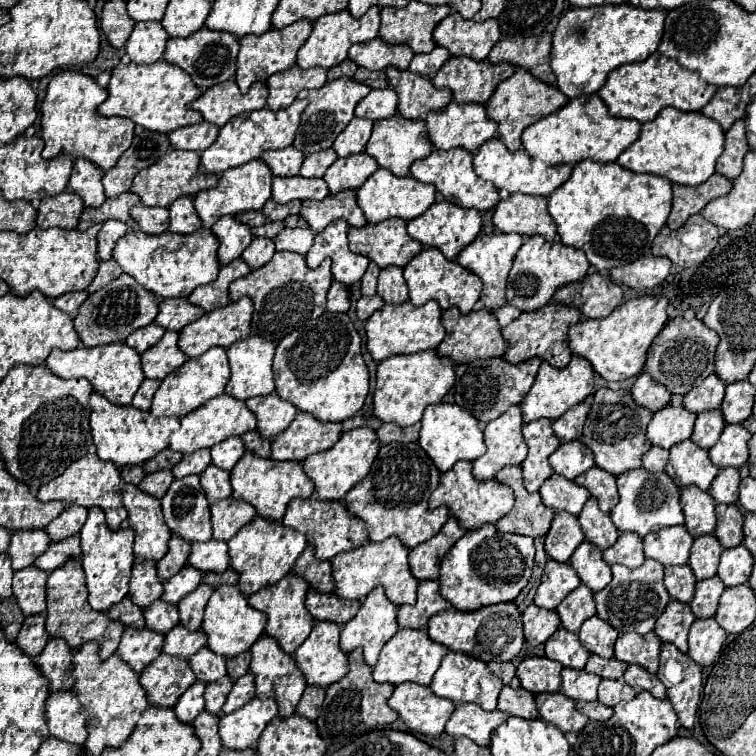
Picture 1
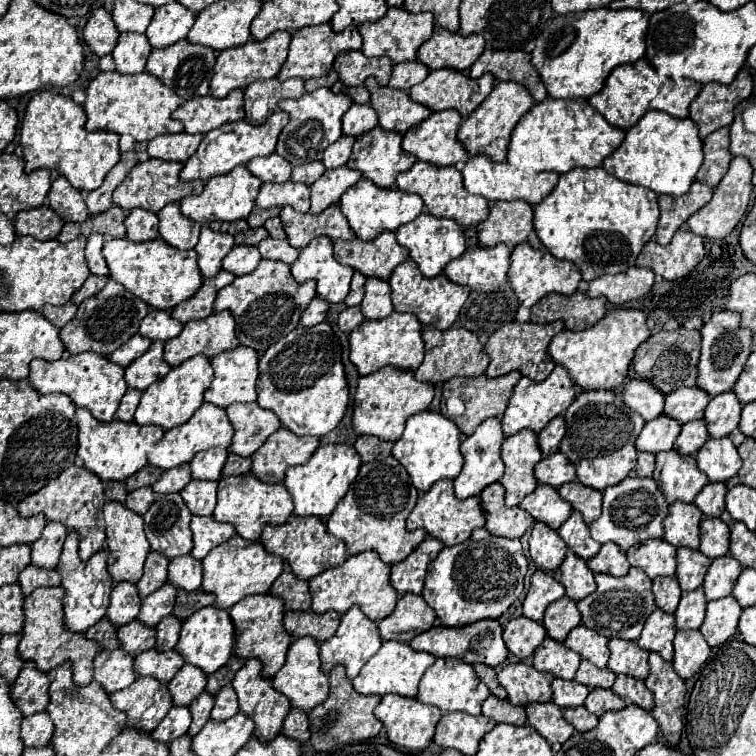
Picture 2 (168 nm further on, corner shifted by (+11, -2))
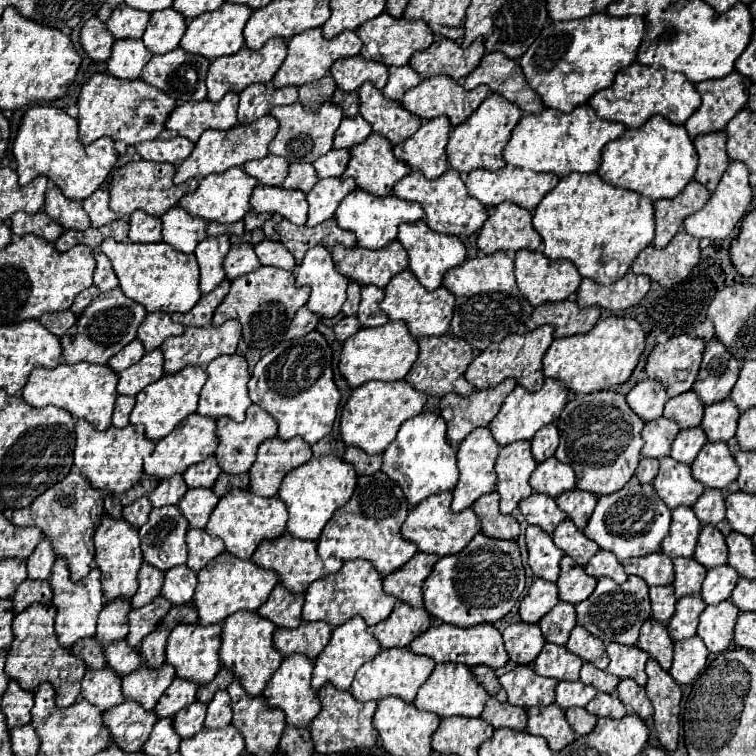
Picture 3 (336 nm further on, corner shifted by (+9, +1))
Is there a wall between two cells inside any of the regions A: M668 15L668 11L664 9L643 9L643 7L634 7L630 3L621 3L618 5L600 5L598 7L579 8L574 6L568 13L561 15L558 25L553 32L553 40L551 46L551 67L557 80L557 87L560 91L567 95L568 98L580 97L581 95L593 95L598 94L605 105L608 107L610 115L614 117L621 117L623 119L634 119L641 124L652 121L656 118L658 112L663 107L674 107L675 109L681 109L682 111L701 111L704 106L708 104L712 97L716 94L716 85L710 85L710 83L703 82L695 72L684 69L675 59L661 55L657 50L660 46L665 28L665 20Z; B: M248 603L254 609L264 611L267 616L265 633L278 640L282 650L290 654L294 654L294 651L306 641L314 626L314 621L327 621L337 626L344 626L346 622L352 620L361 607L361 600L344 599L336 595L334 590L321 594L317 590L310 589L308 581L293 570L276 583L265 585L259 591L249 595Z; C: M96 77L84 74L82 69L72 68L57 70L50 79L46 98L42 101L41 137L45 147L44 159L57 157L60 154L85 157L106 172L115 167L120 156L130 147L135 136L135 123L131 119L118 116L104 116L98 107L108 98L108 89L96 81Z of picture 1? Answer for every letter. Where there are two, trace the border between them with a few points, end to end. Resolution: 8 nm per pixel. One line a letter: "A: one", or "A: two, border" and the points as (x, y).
A: two, border (657, 50), (644, 60), (624, 63), (615, 68), (607, 76), (598, 93)
B: two, border (310, 589), (305, 595), (304, 606), (314, 620)
C: one

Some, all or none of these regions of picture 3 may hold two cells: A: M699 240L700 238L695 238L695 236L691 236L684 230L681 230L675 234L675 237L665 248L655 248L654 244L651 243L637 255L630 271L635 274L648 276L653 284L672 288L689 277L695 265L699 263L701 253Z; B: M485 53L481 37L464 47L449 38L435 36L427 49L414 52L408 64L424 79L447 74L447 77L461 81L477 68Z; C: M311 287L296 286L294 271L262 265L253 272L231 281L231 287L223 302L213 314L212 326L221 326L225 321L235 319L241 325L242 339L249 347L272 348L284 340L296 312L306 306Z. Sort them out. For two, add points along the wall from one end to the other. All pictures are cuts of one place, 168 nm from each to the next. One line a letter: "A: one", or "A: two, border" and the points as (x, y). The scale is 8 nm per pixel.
A: one
B: one
C: one

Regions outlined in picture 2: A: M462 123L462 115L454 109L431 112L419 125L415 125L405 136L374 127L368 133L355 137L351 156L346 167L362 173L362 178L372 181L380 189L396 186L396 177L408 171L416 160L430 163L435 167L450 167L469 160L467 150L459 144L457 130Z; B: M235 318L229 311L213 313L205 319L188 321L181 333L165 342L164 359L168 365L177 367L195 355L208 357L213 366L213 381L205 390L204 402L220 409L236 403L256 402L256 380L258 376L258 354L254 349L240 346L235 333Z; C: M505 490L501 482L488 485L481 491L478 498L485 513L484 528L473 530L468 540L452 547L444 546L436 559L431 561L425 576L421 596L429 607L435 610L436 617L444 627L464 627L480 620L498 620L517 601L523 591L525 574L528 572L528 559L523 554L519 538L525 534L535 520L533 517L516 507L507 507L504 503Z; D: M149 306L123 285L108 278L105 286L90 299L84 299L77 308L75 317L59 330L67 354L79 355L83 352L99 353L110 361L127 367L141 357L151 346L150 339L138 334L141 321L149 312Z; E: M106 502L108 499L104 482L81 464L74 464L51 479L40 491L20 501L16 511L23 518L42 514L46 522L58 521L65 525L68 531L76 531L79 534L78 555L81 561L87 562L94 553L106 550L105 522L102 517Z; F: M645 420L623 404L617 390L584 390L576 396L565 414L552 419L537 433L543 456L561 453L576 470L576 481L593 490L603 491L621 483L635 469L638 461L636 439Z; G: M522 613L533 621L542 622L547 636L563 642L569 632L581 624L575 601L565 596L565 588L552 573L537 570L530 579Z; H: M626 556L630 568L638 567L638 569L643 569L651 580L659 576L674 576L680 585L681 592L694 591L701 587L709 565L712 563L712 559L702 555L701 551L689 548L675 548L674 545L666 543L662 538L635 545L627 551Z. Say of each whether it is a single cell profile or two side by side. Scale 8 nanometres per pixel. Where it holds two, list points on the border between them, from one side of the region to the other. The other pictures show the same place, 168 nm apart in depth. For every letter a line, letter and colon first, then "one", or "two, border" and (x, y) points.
A: two, border (403, 136), (400, 146), (406, 153), (410, 153), (416, 159)
B: two, border (240, 346), (222, 350), (210, 360)
C: two, border (484, 528), (491, 534), (518, 538)
D: two, border (137, 334), (131, 336), (110, 357)
E: one
F: two, border (562, 416), (565, 427), (558, 446), (559, 449)
G: two, border (565, 596), (555, 600), (544, 611), (542, 621)
H: two, border (677, 548), (675, 551), (676, 565), (674, 575)

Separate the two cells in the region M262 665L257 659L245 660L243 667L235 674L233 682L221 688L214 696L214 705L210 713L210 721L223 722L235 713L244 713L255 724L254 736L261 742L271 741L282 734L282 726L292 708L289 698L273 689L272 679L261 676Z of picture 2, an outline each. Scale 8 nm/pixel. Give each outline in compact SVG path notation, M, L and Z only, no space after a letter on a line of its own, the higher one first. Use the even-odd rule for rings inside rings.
M257 659L245 660L245 664L235 674L231 685L238 697L239 712L252 719L255 724L255 738L261 742L268 742L282 734L283 723L292 707L286 695L273 689L272 679L261 676L261 670L262 665Z
M225 685L214 696L214 705L210 713L210 721L223 722L239 712L238 697L232 685Z

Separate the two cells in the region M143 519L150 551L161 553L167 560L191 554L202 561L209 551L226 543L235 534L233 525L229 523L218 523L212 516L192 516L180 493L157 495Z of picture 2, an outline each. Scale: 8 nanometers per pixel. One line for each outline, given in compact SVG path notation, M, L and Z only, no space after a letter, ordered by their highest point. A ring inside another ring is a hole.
M180 493L157 495L143 519L150 551L161 553L167 560L191 553L192 514Z
M192 516L190 524L193 549L191 556L202 561L213 548L226 543L234 534L235 529L229 523L218 523L212 516Z

